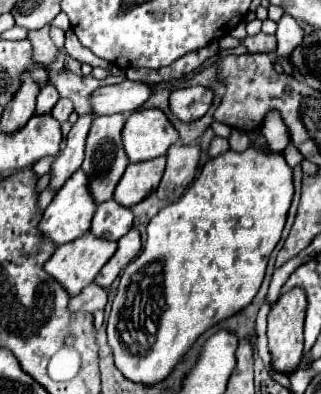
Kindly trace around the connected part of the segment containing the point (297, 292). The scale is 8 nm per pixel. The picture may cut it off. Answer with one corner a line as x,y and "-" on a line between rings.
293,289
285,293
269,313
269,353
273,359
273,367
279,373
291,375
301,365
305,309
305,293
301,289

